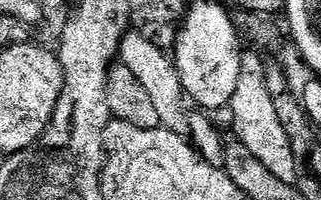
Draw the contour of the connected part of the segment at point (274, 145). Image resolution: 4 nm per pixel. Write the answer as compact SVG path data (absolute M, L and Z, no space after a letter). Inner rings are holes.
M243 51L242 65L240 66L240 82L236 82L236 94L232 94L228 105L228 113L234 119L233 135L240 142L244 142L244 146L248 146L248 151L272 174L276 174L276 178L280 178L280 182L288 182L294 184L296 181L296 158L292 155L292 142L288 142L288 134L284 134L284 126L280 122L280 114L276 114L276 102L272 102L272 94L268 90L268 82L266 74L267 65L262 65L262 60L257 56L257 51Z

